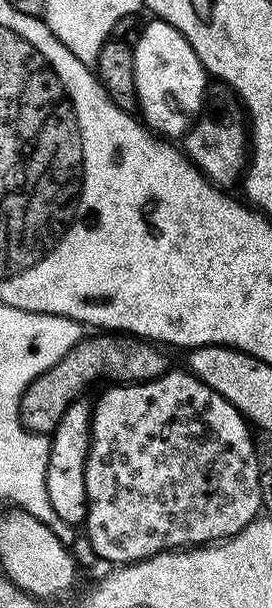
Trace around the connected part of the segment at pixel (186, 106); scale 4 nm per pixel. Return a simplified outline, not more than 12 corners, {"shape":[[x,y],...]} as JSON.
{"shape":[[151,20],[133,42],[137,110],[182,139],[207,69],[189,40]]}

